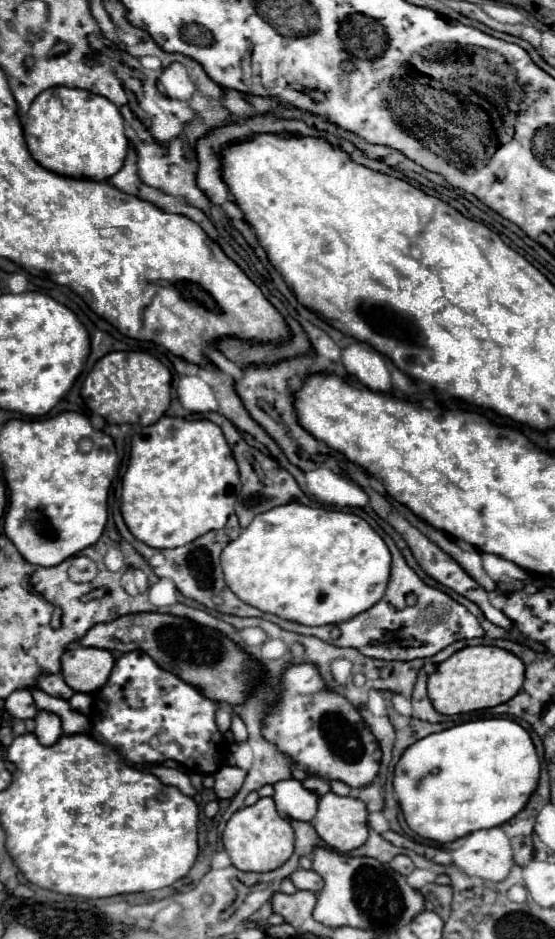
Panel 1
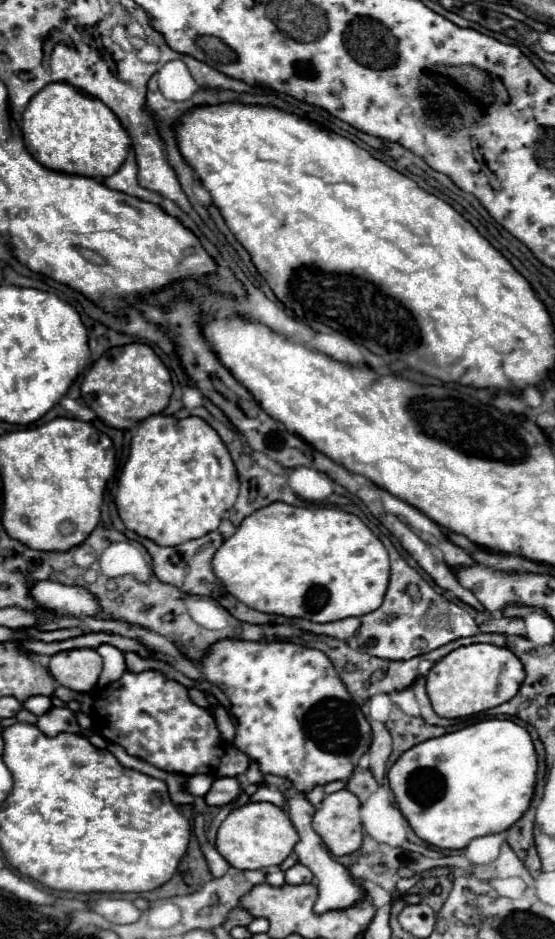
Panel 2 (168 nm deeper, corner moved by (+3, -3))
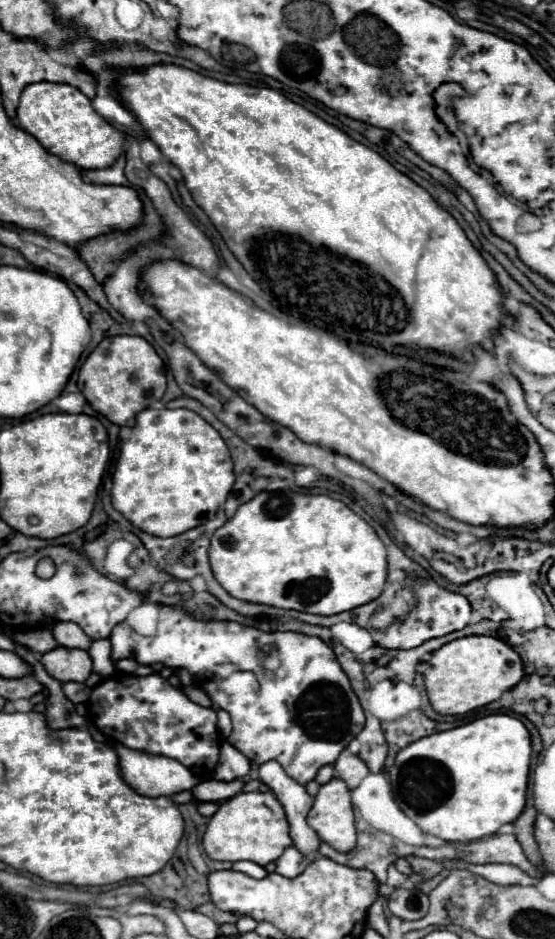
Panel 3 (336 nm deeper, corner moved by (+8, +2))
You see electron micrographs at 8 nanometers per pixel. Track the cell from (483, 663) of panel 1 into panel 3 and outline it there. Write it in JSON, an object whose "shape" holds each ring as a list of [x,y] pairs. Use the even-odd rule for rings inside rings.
{"shape":[[[472,635],[454,639],[434,651],[430,667],[424,673],[424,683],[434,711],[442,715],[464,715],[500,699],[500,695],[510,691],[522,677],[522,659],[508,643],[488,635]]]}

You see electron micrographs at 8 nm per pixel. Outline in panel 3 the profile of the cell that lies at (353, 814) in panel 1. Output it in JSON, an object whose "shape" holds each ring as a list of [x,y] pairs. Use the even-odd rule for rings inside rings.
{"shape":[[[332,779],[322,785],[308,813],[308,825],[338,853],[348,853],[356,845],[354,811],[350,789],[342,779]]]}

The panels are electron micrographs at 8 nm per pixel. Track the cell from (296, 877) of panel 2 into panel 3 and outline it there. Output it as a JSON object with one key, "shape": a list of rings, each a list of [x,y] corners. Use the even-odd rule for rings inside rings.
{"shape":[[[292,845],[278,857],[276,873],[284,875],[284,877],[298,877],[308,867],[308,863],[310,861]]]}

